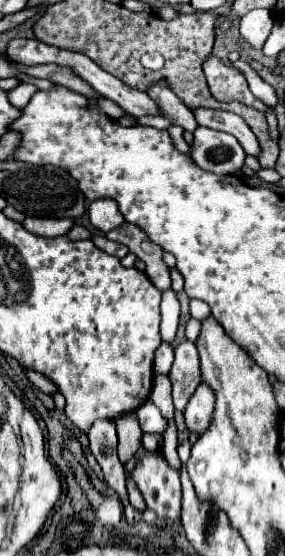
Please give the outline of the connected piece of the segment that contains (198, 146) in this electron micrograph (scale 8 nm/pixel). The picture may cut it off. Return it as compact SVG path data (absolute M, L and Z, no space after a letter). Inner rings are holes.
M201 126L193 136L191 158L203 170L213 174L235 174L243 166L245 152L235 136Z

